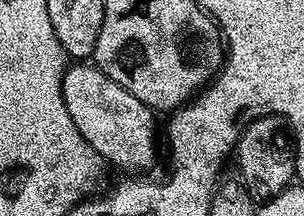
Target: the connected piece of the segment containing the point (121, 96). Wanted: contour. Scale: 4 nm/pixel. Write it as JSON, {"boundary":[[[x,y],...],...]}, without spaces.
{"boundary":[[[87,61],[68,66],[63,75],[65,109],[73,117],[73,125],[81,129],[81,137],[97,149],[108,164],[120,167],[123,173],[143,173],[155,163],[156,112],[145,106],[129,89],[121,89],[101,68]]]}

